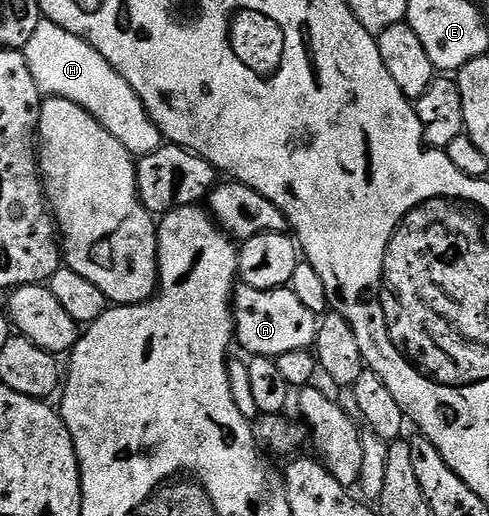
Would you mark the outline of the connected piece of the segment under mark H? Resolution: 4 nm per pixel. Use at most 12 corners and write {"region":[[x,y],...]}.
{"region":[[41,21],[22,50],[41,93],[74,101],[131,155],[162,145],[98,49]]}

